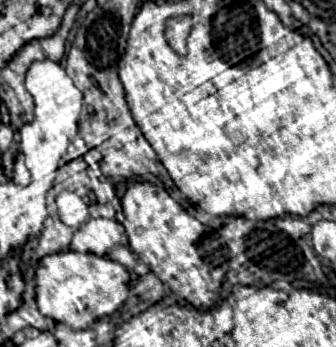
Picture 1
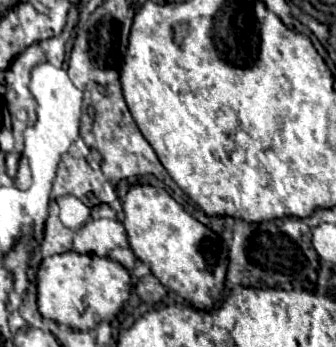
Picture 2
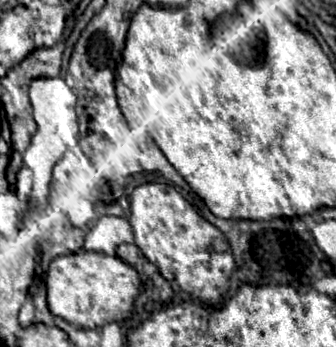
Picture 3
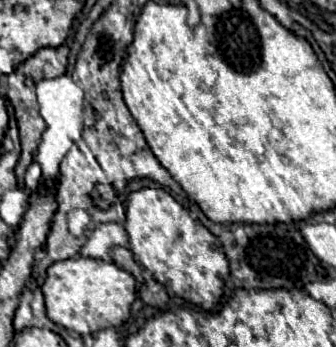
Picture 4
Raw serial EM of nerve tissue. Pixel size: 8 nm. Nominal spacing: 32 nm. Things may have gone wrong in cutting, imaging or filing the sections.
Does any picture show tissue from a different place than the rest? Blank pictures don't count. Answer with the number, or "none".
none

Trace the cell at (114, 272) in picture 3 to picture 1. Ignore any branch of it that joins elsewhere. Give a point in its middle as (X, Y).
(75, 289)

